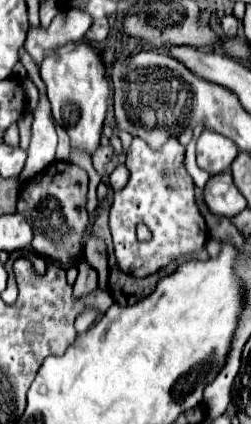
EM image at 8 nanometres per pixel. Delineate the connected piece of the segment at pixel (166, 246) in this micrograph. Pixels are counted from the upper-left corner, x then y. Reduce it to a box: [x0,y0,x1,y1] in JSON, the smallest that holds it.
[109,137,209,277]

